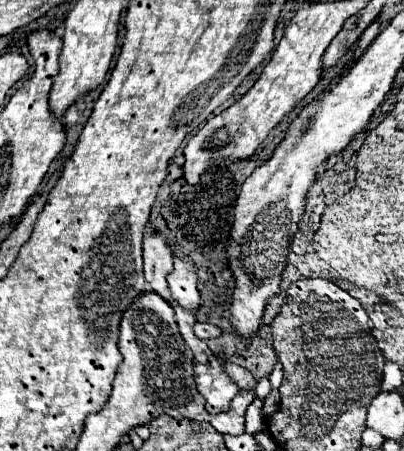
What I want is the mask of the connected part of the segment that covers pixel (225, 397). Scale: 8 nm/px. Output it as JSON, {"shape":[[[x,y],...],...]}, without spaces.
{"shape":[[[221,358],[207,366],[195,364],[195,384],[199,394],[205,398],[205,408],[211,414],[225,412],[233,396],[239,392],[235,382],[225,374]]]}

